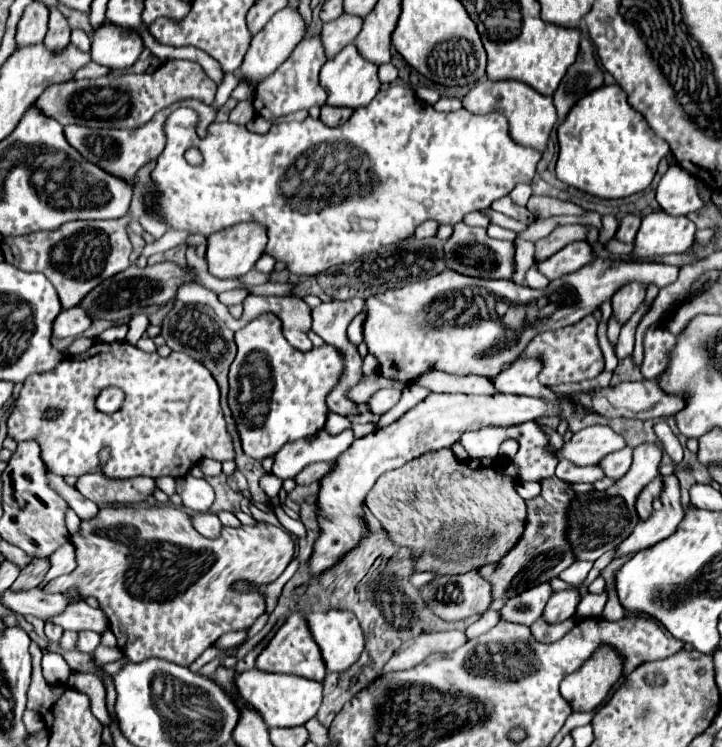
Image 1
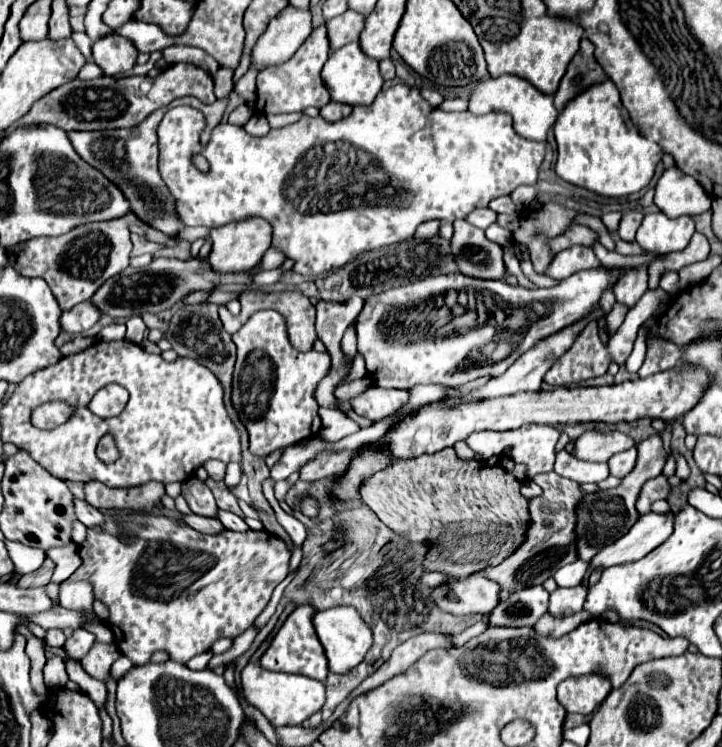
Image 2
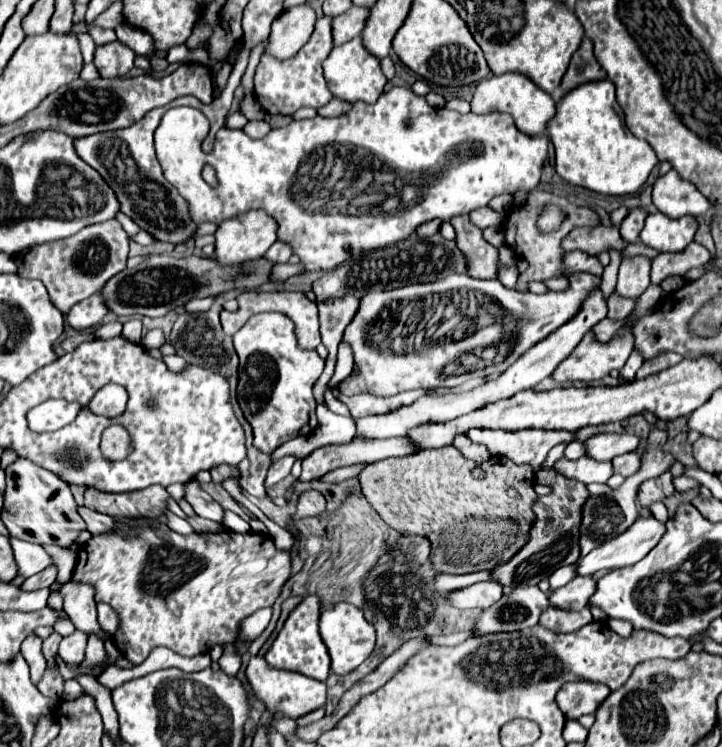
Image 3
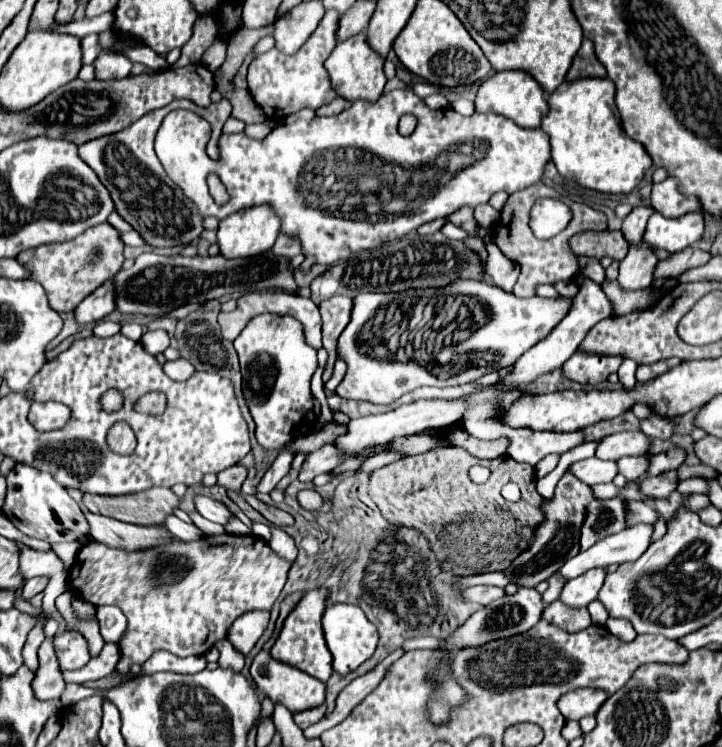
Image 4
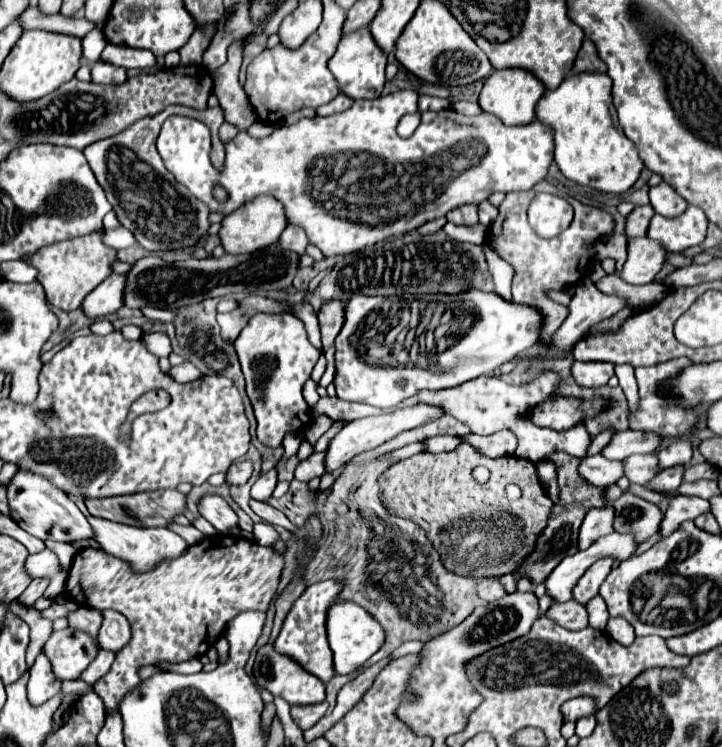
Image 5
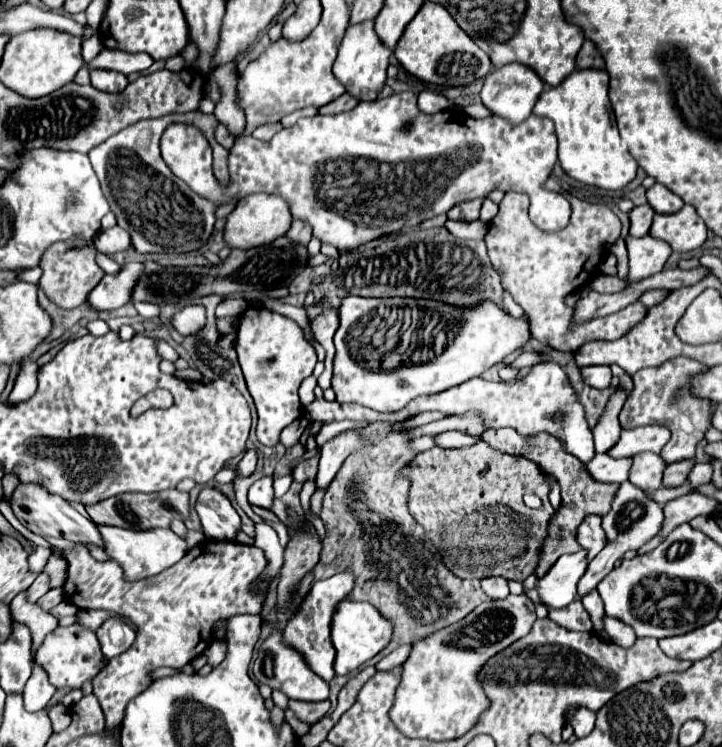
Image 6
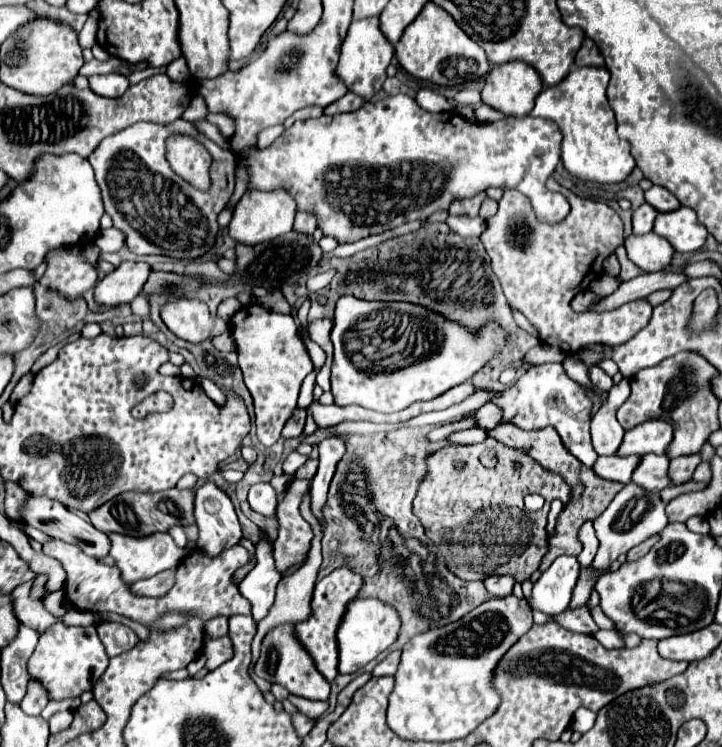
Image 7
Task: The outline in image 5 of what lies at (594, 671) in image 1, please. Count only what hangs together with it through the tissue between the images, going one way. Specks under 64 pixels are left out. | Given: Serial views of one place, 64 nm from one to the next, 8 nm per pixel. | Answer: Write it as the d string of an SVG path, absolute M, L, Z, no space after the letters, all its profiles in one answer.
M582 696L582 698L572 698L572 700L568 700L568 702L562 706L564 720L570 720L570 722L576 722L578 718L588 716L588 714L594 714L594 712L596 712L596 706L594 706L592 700L588 700L586 696Z

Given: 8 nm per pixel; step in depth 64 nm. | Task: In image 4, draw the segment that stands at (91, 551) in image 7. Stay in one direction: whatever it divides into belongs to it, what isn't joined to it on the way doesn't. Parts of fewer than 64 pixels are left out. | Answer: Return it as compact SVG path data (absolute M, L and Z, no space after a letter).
M16 464L16 468L6 476L6 480L8 492L2 512L24 534L46 542L70 542L90 534L90 526L78 504L70 498L68 490L56 484L56 480L52 480L48 472L28 468L26 464Z

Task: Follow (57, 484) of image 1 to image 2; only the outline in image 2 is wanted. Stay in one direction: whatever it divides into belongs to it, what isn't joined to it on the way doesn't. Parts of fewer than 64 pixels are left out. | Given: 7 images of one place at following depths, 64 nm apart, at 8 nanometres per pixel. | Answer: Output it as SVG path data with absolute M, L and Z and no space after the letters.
M74 500L74 506L76 506L76 516L78 520L86 526L86 528L94 528L94 526L100 526L104 524L104 514L96 508L92 508L90 504L82 502L82 500Z

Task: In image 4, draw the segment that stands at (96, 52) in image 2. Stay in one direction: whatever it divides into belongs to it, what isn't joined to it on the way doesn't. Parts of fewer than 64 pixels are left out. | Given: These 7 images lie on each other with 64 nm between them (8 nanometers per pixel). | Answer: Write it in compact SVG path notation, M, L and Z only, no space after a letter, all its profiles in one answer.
M104 50L96 62L96 80L114 80L114 78L126 78L130 74L132 64L124 60L124 56L112 56L112 52Z

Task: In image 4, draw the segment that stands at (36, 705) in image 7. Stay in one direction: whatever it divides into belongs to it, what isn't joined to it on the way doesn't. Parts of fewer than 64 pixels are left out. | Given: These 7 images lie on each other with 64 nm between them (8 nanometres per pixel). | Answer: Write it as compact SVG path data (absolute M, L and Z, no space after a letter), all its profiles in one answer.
M46 638L44 644L38 650L38 670L34 672L32 680L32 690L38 700L50 700L50 698L60 698L64 692L64 678L62 672L58 670L56 664L56 654L52 652L52 638Z

